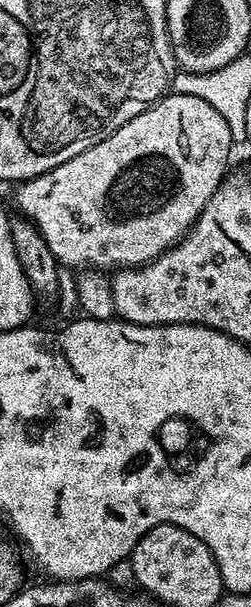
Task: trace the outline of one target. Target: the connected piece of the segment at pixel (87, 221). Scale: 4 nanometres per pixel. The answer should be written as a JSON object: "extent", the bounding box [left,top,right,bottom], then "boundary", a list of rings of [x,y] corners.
{"extent":[16,93,234,270],"boundary":[[[182,93],[165,94],[142,114],[138,114],[138,118],[130,118],[130,122],[126,122],[126,126],[114,130],[114,134],[110,134],[110,138],[90,146],[90,150],[82,150],[82,154],[70,158],[70,162],[62,162],[62,166],[58,166],[52,172],[36,176],[33,180],[23,181],[17,187],[20,189],[16,192],[16,204],[20,207],[19,211],[35,224],[36,229],[42,234],[42,238],[46,238],[46,246],[50,246],[50,250],[56,255],[56,259],[61,265],[69,264],[72,268],[78,268],[77,270],[84,267],[92,270],[139,268],[142,264],[157,260],[173,244],[179,244],[181,238],[188,233],[188,229],[192,227],[192,223],[198,218],[198,214],[204,209],[206,202],[210,202],[214,190],[218,188],[229,171],[228,155],[231,154],[232,149],[234,149],[234,143],[230,127],[227,125],[226,119],[222,118],[218,110],[214,110],[209,102]]]}

